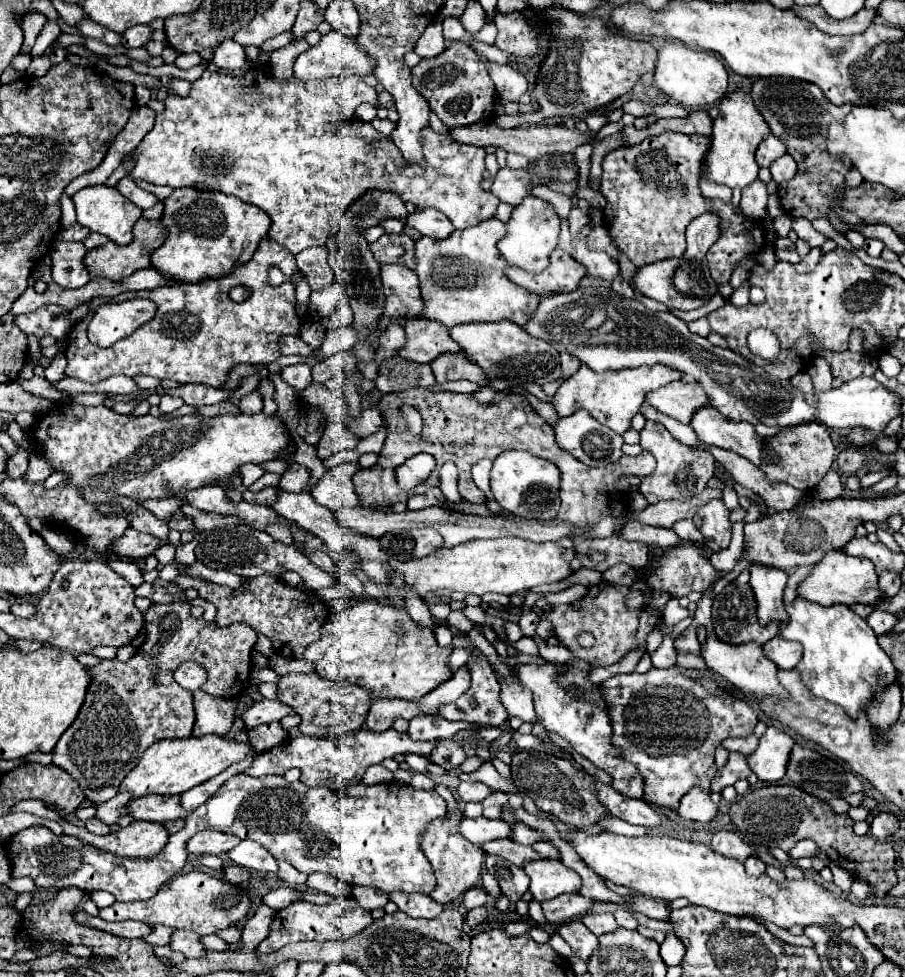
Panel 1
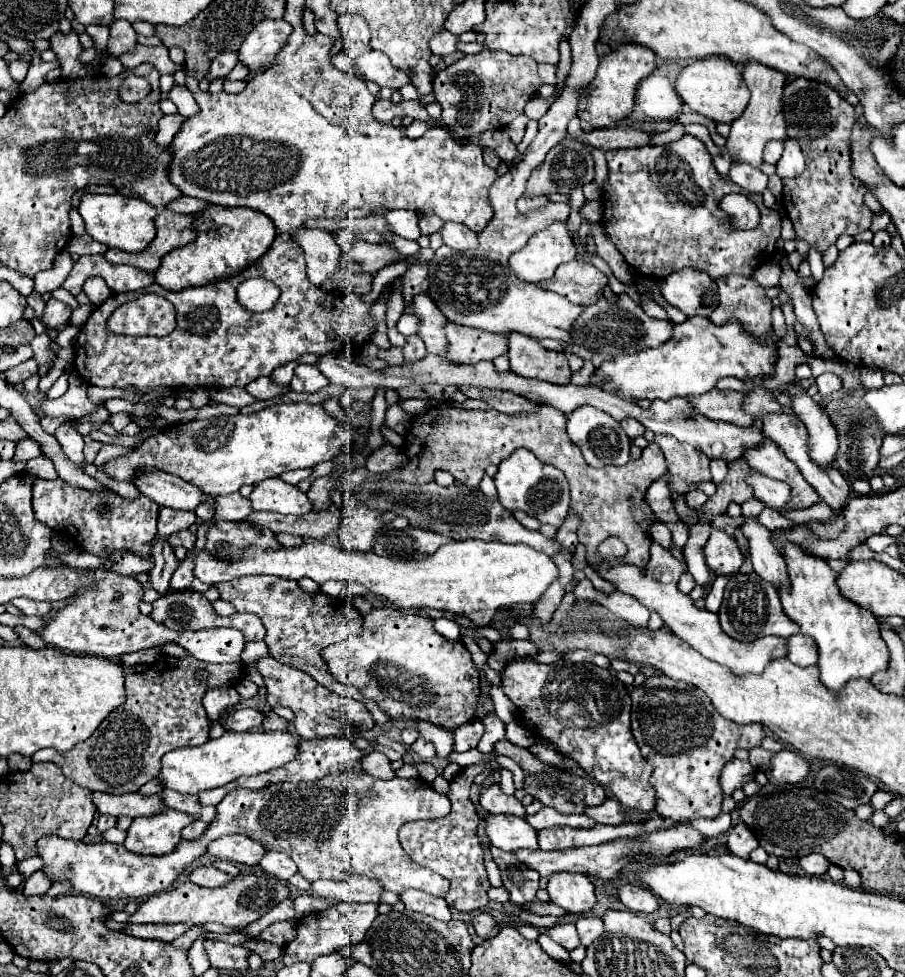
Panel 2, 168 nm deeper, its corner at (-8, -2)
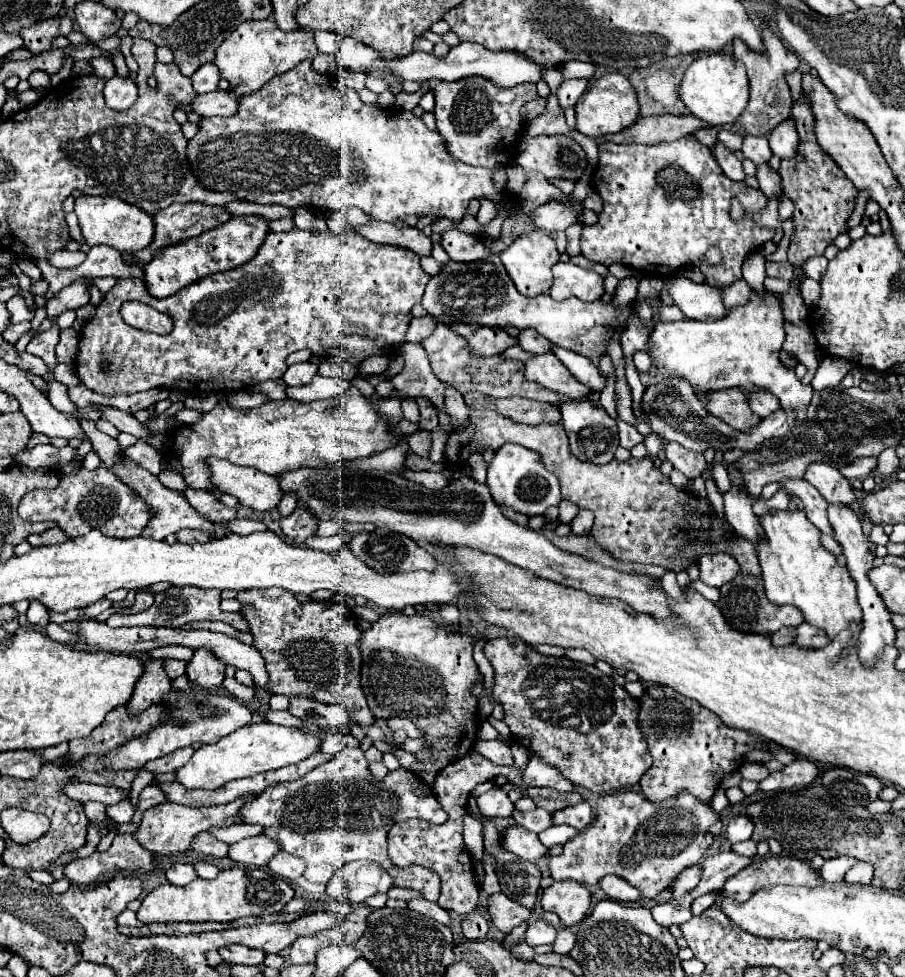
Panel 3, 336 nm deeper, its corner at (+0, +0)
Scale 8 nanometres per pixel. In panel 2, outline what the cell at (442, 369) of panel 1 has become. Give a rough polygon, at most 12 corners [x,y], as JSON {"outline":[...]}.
{"outline":[[459,385],[471,399],[489,403],[495,411],[515,415],[533,411],[535,403],[501,389]]}

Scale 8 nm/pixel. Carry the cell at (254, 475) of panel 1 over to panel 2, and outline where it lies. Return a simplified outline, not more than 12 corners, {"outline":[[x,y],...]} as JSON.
{"outline":[[311,468],[284,472],[279,478],[297,485],[308,478]]}

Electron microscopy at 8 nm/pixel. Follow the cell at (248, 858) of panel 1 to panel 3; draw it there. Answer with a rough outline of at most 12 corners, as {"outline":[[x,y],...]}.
{"outline":[[279,851],[269,869],[295,881],[305,873],[305,861]]}

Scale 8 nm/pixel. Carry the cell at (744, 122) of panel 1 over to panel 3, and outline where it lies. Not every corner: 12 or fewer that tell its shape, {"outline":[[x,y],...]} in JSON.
{"outline":[[763,23],[761,53],[741,39],[733,53],[751,85],[737,121],[745,135],[769,135],[791,115],[785,75],[799,65]]}

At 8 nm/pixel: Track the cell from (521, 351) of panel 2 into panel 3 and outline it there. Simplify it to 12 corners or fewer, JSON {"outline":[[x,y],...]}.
{"outline":[[553,353],[525,363],[527,381],[581,399],[591,389],[579,383]]}

